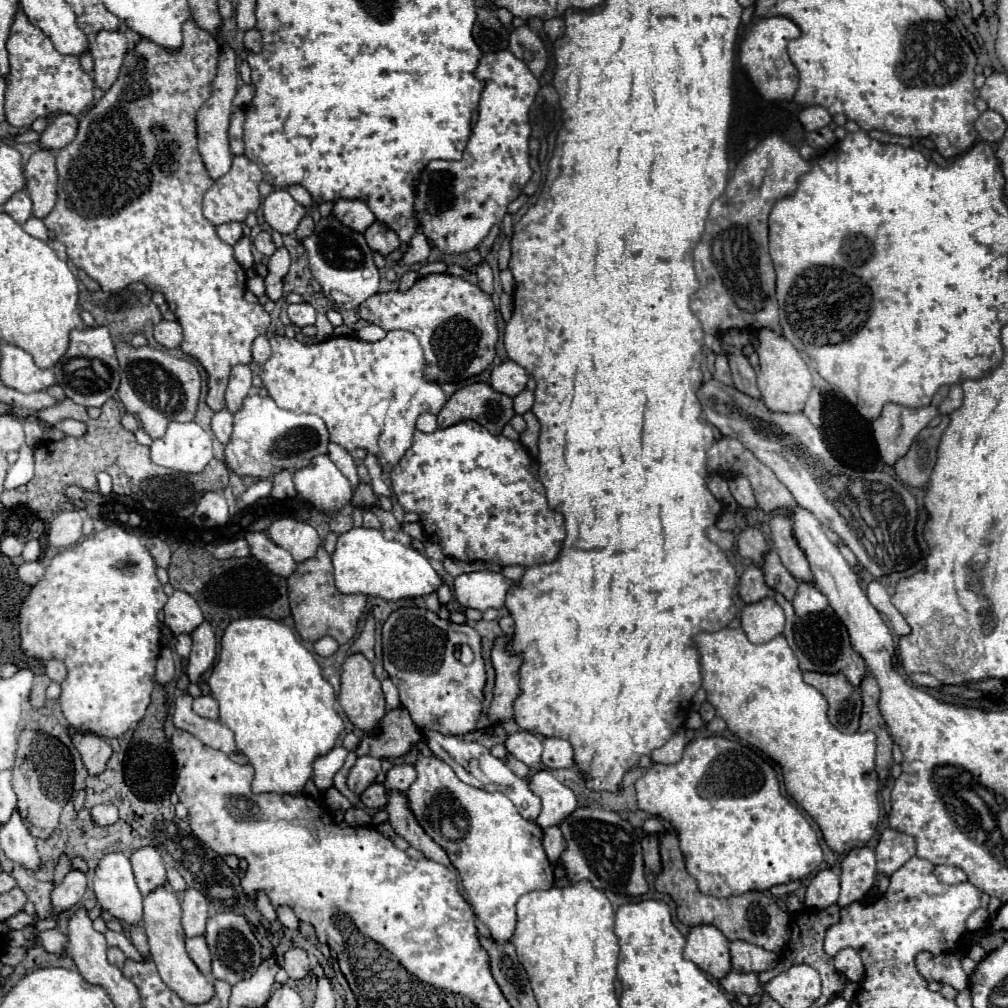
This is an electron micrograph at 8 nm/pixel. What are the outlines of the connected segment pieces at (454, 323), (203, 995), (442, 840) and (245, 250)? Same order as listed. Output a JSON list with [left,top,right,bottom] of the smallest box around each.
[[360,274,498,382],[142,888,216,1004],[406,756,554,942],[234,236,254,270]]

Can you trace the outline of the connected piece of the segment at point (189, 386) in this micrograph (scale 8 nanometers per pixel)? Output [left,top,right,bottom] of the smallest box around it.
[116,344,200,440]

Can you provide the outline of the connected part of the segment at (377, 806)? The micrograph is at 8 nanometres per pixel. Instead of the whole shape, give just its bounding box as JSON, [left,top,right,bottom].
[360,784,388,810]

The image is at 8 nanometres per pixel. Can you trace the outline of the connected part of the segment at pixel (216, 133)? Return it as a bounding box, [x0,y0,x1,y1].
[198,46,236,180]

